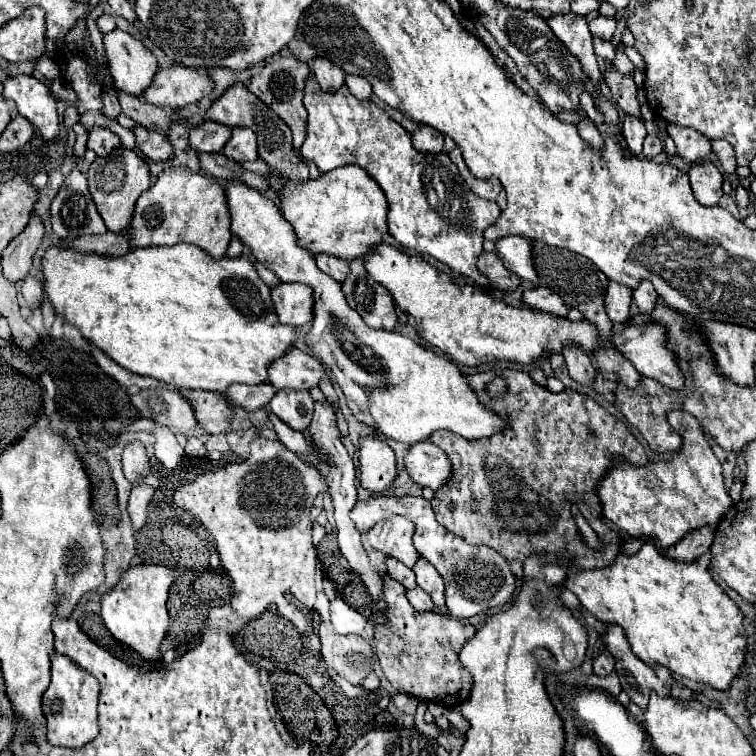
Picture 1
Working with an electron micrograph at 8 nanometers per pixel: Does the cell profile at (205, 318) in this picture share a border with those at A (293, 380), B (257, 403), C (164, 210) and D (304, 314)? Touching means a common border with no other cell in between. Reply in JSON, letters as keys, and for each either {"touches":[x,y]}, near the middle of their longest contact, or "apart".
{"A":{"touches":[276,360]},"B":{"touches":[243,384]},"C":{"touches":[179,243]},"D":{"touches":[276,312]}}

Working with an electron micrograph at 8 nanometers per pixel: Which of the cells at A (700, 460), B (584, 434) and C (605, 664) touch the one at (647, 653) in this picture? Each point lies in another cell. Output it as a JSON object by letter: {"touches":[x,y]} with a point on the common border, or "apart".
{"A":{"touches":[655,545]},"B":{"touches":[597,568]},"C":"apart"}

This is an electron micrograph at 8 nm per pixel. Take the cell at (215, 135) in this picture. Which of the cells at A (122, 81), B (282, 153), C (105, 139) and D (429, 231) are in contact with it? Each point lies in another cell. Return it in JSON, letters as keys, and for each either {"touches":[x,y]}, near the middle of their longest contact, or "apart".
{"A":"apart","B":{"touches":[220,122]},"C":"apart","D":"apart"}

